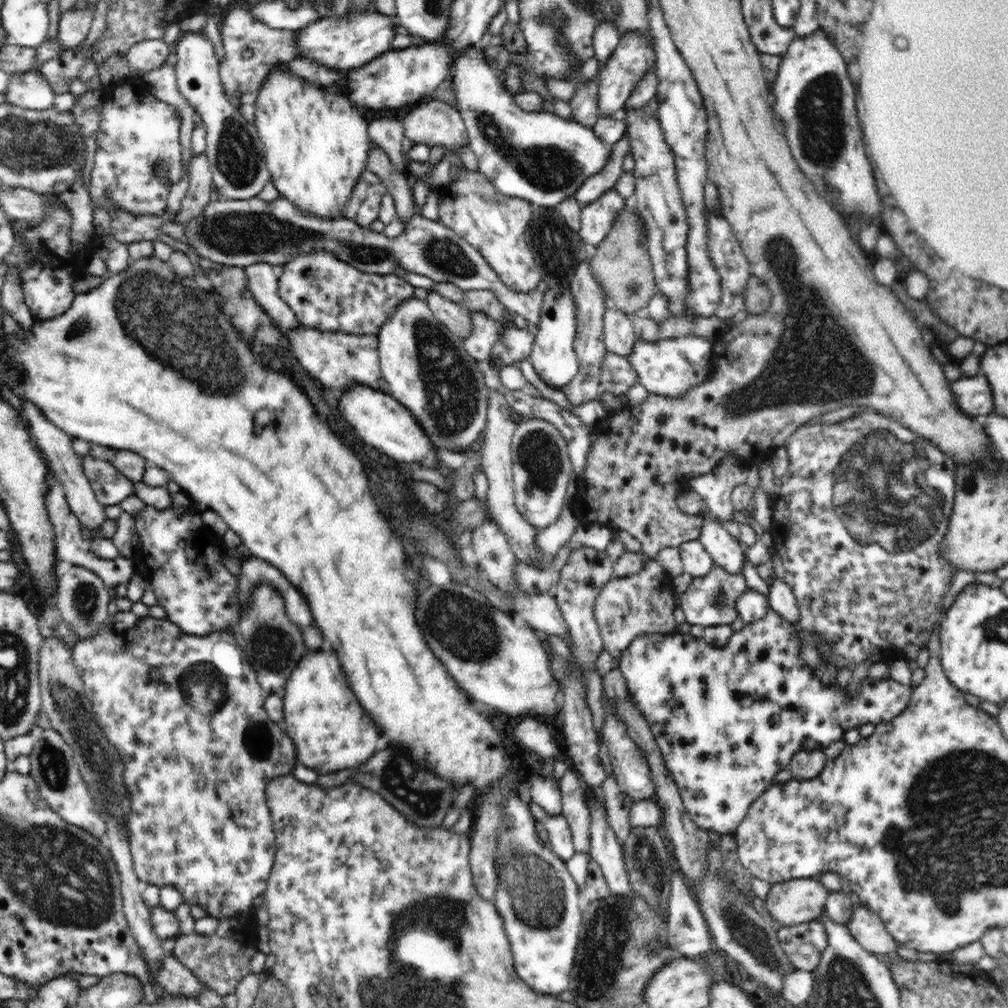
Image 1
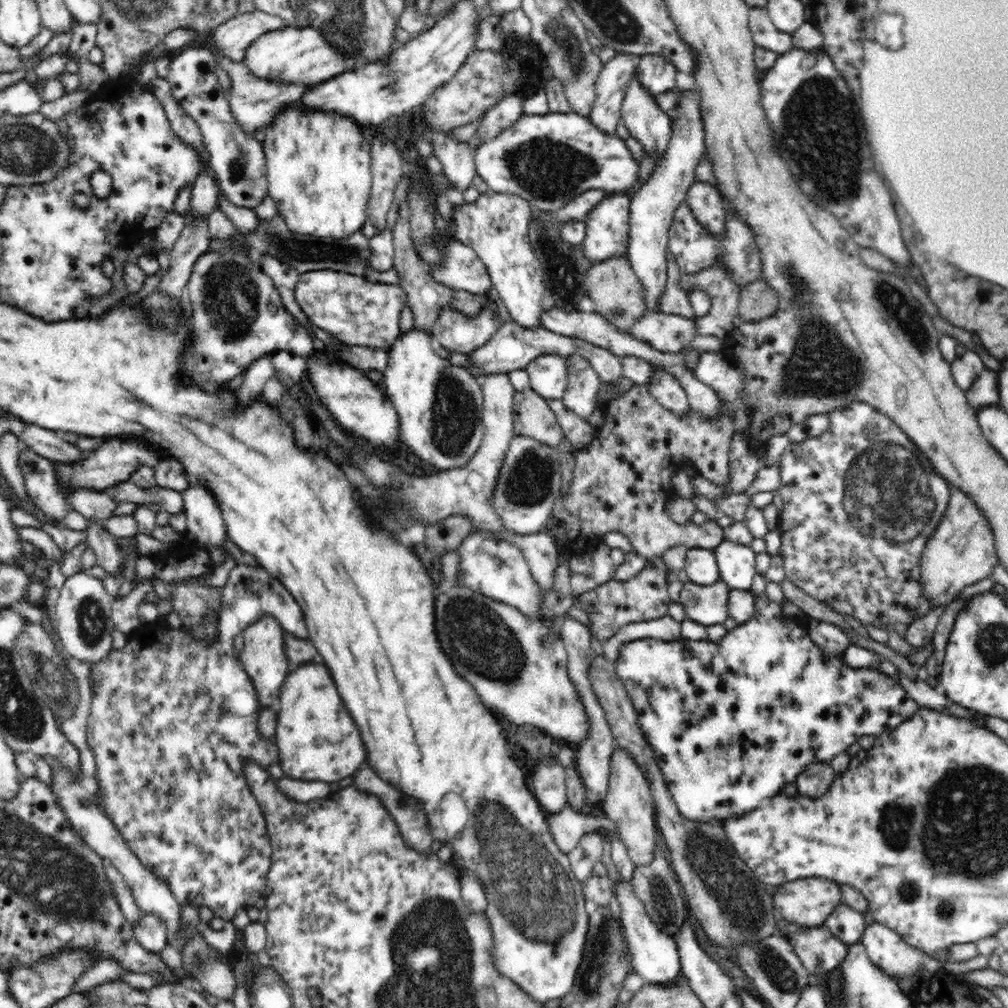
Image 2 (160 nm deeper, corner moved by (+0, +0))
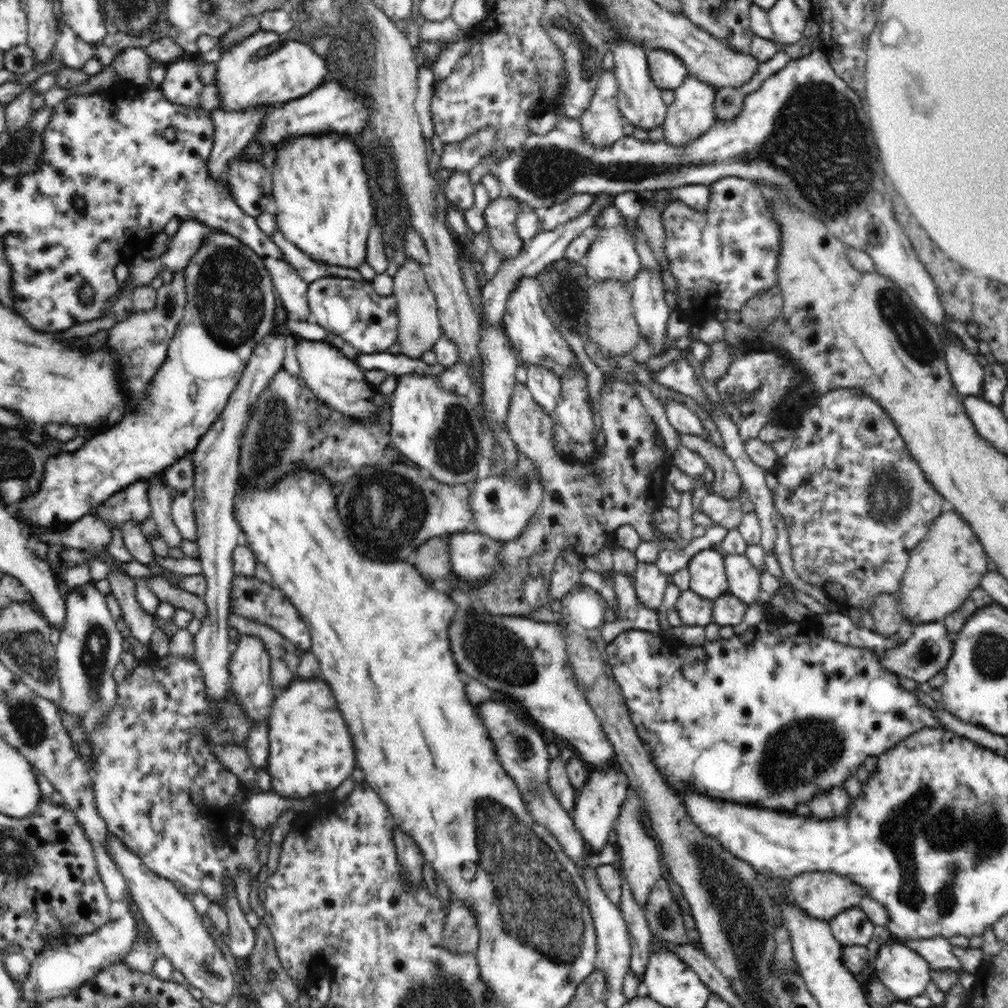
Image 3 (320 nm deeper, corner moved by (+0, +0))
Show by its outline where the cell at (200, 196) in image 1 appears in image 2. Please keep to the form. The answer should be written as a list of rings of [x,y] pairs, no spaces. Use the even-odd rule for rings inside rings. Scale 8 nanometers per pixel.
[[[191,210],[184,215],[184,229],[169,251],[170,264],[163,273],[157,290],[165,296],[180,300],[184,286],[188,284],[194,263],[210,246],[208,218],[191,216]]]

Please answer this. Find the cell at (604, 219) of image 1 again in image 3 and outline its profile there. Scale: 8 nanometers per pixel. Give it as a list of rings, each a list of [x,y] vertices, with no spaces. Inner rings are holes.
[[[614,204],[606,206],[604,210],[600,210],[600,214],[594,218],[597,238],[590,244],[588,252],[580,260],[591,281],[606,282],[606,280],[617,280],[630,286],[631,281],[640,272],[641,259],[635,249],[632,235],[628,233],[625,220],[626,218],[619,213]]]

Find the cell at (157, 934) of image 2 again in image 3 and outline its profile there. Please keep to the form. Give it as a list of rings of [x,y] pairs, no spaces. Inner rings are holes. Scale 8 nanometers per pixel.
[[[127,912],[120,920],[112,921],[100,927],[94,934],[88,934],[70,945],[46,948],[35,956],[29,976],[18,986],[21,998],[38,1004],[51,998],[71,995],[92,976],[98,975],[100,970],[110,967],[113,962],[123,960],[138,940],[140,940],[138,923],[134,915]]]

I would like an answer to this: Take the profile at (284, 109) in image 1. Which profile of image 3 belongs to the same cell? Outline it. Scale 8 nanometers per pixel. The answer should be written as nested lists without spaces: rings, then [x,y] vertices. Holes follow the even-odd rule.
[[[322,132],[308,136],[286,138],[276,148],[272,198],[276,202],[277,226],[284,238],[292,242],[314,262],[340,268],[360,268],[367,260],[367,239],[374,221],[373,198],[363,156],[350,142],[350,136],[337,132]]]

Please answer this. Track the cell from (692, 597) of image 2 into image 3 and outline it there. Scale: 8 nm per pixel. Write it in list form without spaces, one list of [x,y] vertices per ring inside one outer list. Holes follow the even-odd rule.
[[[691,589],[681,591],[675,610],[688,626],[706,626],[713,622],[713,600],[702,598]]]

